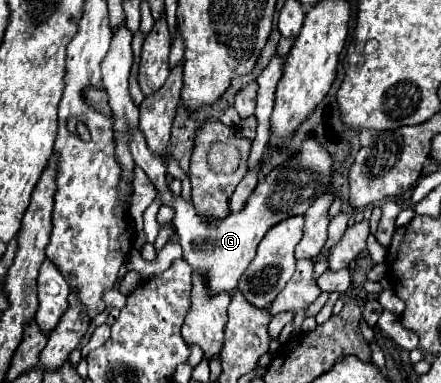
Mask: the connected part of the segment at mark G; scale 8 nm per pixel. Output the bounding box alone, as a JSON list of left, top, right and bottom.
[129,129,333,295]

